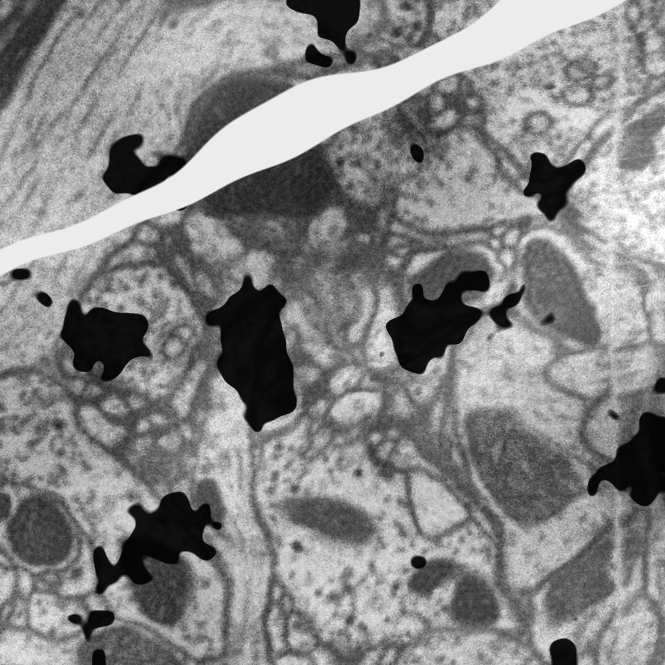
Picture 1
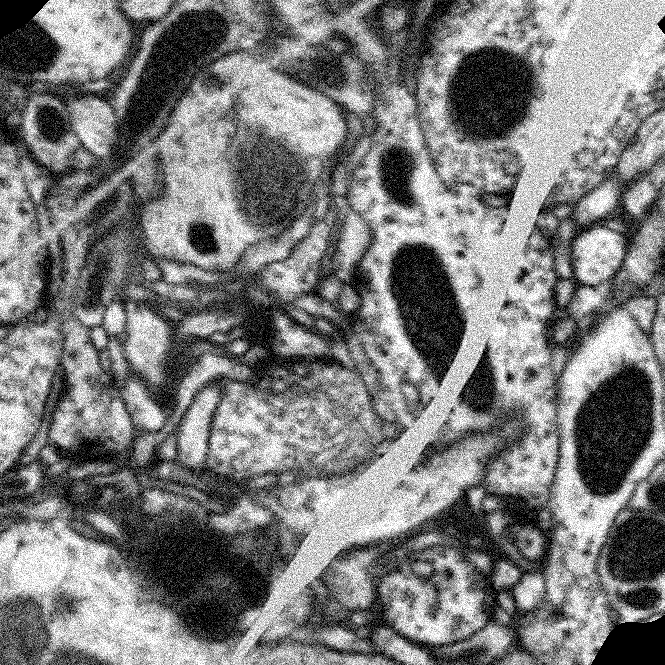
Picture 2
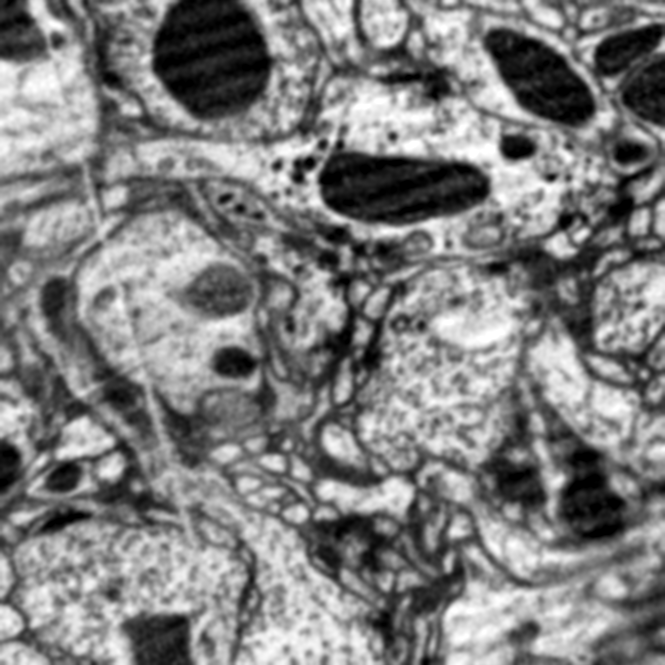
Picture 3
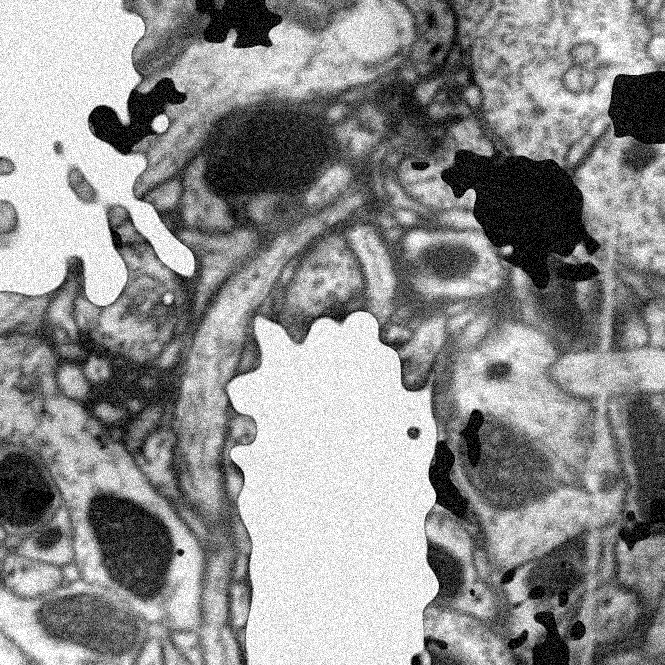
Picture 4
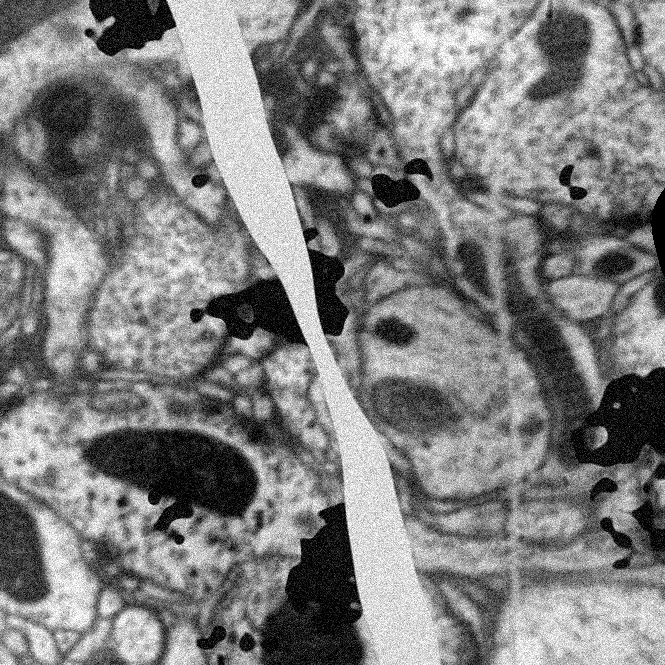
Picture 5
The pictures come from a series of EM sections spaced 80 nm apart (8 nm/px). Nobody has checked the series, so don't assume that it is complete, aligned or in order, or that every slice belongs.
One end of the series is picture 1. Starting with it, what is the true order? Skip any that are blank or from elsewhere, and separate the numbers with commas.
1, 4, 2, 5, 3

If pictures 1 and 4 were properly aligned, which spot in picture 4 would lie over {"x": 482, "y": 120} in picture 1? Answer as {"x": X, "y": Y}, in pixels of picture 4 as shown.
{"x": 487, "y": 109}

